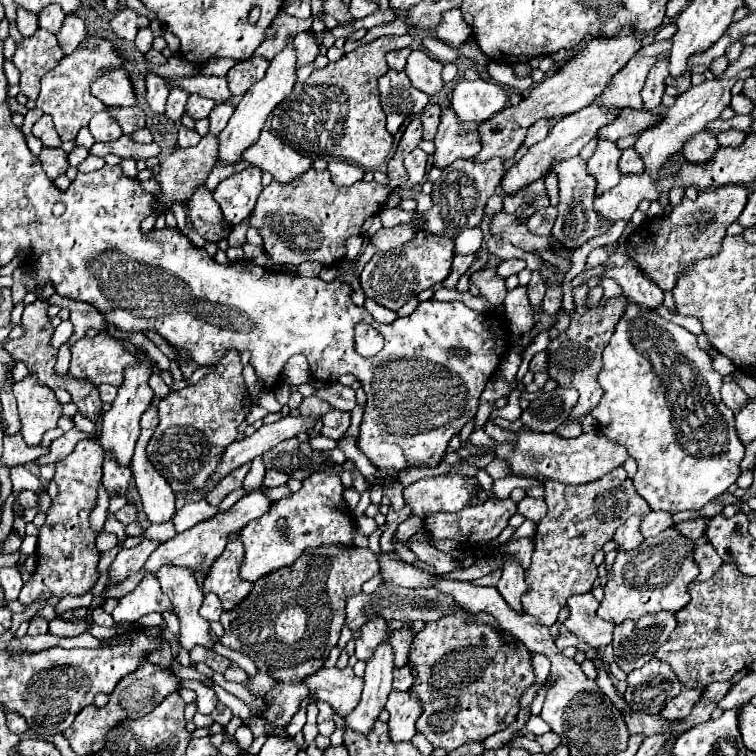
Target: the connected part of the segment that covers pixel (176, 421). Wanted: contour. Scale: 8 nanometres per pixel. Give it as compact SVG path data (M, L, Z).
M230 352L198 384L180 392L170 392L158 404L160 424L148 442L148 460L166 478L174 494L192 492L212 478L222 462L224 450L236 440L238 426L252 408L252 400L242 378L240 356Z

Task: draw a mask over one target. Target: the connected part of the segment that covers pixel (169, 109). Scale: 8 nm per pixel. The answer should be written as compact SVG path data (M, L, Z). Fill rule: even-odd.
M170 90L168 102L166 102L166 116L168 116L170 120L180 120L180 116L184 114L186 102L188 102L188 94L186 94L186 92Z

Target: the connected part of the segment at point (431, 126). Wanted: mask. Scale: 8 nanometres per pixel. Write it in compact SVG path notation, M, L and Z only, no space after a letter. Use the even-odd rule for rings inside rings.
M430 104L426 106L426 110L420 114L422 120L422 128L424 128L424 138L426 140L434 140L438 122L440 122L440 104Z

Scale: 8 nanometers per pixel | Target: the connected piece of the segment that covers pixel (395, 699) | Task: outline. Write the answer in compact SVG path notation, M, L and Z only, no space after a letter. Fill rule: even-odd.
M390 692L386 710L390 712L388 728L390 728L390 740L392 742L404 742L410 740L416 734L414 722L422 714L420 700L414 698L410 692Z

